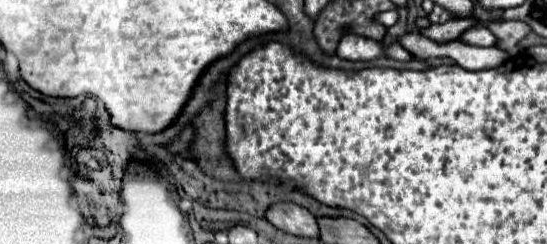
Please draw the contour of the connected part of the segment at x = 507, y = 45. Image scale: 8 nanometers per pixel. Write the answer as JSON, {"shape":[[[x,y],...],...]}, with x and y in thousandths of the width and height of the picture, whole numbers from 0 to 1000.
{"shape":[[[954,86],[898,94],[892,115],[907,143],[907,193],[910,201],[929,201],[932,217],[947,217],[951,209],[947,176],[969,135],[969,111],[958,102]]]}

